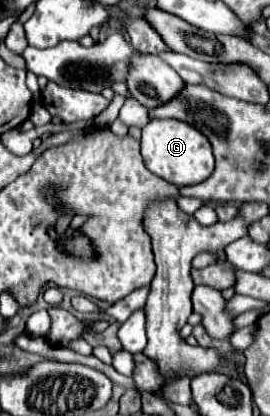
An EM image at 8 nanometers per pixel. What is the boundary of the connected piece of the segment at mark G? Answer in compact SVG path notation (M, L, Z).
M153 118L143 128L141 154L143 154L147 168L153 174L161 176L163 180L179 188L203 182L213 172L213 154L211 154L209 140L191 124L185 124L175 118Z

